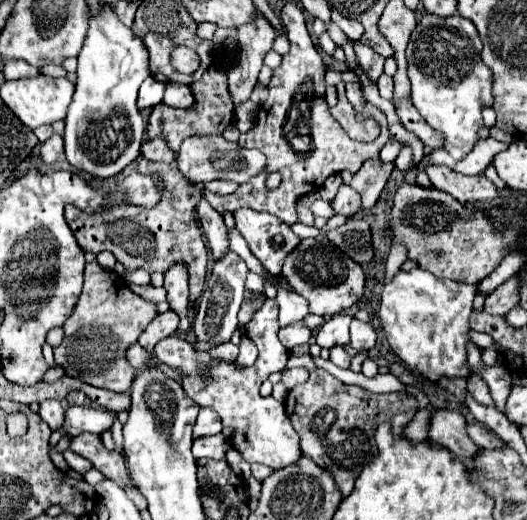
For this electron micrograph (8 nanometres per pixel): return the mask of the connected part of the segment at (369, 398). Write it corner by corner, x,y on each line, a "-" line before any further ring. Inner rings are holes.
322,369
310,371
304,385
288,391
284,401
288,419
300,437
302,453
316,465
326,469
338,483
342,495
350,495
354,481
362,469
378,455
374,433
380,423
392,425
392,435
402,435
406,423
416,413
416,401
410,393
370,393
358,385
344,385
334,375

